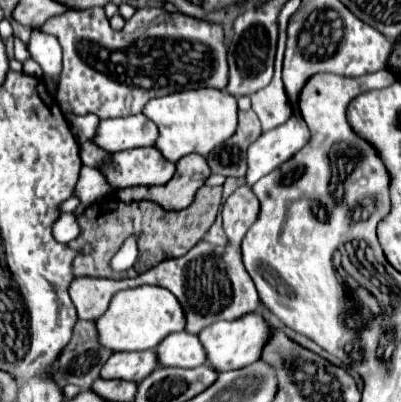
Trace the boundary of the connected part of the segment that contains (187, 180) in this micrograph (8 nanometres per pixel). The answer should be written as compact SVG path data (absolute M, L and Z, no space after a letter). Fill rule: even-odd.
M188 154L176 162L176 172L168 184L150 186L150 188L124 188L116 192L116 198L122 202L152 200L164 210L180 210L192 204L198 188L204 186L204 180L210 176L210 166L200 154Z

